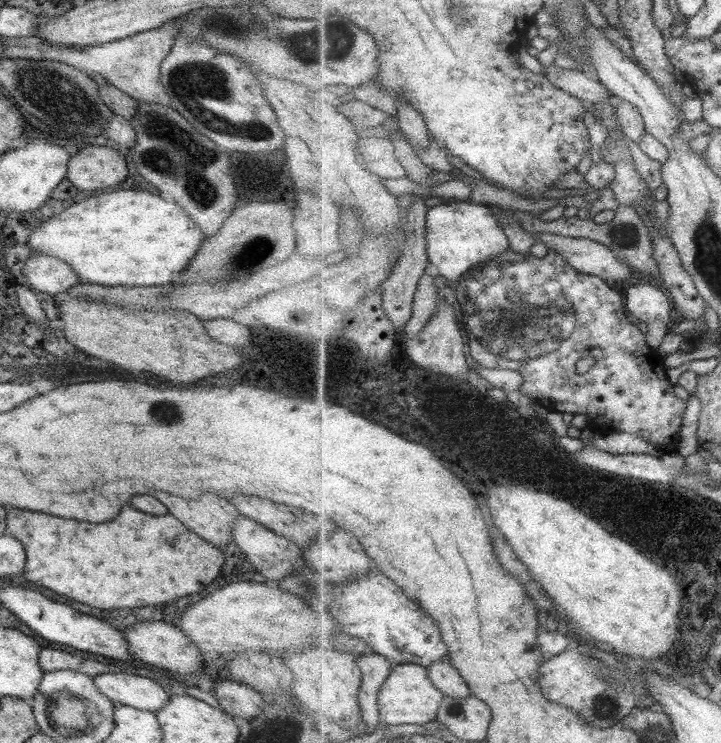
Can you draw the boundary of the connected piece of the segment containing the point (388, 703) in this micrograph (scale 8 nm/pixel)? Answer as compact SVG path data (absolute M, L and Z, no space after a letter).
M397 664L381 690L381 714L385 724L421 724L439 720L447 695L431 679L429 667L422 664Z

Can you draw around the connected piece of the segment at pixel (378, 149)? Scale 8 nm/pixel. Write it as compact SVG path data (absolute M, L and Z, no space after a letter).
M365 138L360 143L370 168L383 178L404 178L407 169L397 157L397 147L386 138Z

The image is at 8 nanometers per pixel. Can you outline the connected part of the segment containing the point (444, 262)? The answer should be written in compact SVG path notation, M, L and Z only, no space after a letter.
M456 200L436 205L428 214L427 226L429 260L439 268L440 275L453 281L458 282L478 264L490 263L510 252L510 240L500 226L496 213L487 205Z

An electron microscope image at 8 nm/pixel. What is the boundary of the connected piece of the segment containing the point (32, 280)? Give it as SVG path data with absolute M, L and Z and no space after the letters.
M46 254L32 256L24 266L24 274L32 288L52 296L81 282L76 272L70 272L68 264Z

